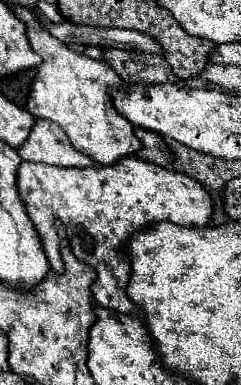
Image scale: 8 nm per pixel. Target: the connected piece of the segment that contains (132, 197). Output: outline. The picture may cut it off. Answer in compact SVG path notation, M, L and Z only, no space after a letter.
M125 156L113 166L97 164L91 168L57 168L23 162L17 182L19 194L41 236L51 268L57 270L57 274L65 270L55 228L55 220L59 218L67 230L73 254L99 274L99 282L93 282L91 286L93 300L123 314L141 314L141 308L131 302L125 292L131 272L125 244L131 236L143 226L159 220L169 220L187 228L203 228L213 214L213 200L197 180L135 156Z

